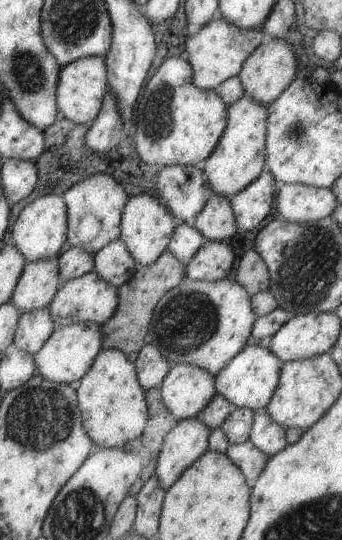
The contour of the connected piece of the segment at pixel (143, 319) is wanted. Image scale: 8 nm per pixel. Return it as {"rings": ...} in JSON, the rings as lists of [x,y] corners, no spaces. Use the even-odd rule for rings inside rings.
{"rings":[[[167,250],[149,266],[135,263],[133,276],[116,288],[119,302],[115,312],[100,326],[102,348],[114,348],[126,355],[138,352],[144,345],[143,339],[149,330],[153,307],[165,292],[177,286],[185,278],[184,267],[184,263]]]}

